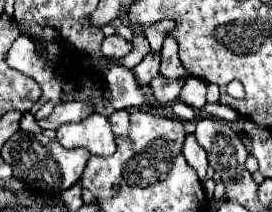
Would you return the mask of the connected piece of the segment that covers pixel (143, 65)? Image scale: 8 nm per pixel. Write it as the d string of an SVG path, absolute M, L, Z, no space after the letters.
M150 52L150 54L148 54L148 56L146 56L146 58L132 70L134 76L136 76L136 82L138 82L140 86L148 86L150 80L158 76L158 66L160 66L160 58L158 58L158 54Z

